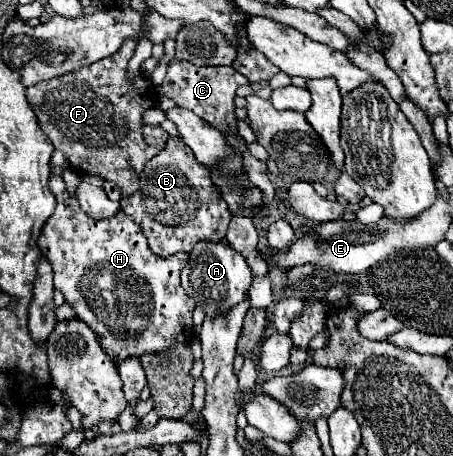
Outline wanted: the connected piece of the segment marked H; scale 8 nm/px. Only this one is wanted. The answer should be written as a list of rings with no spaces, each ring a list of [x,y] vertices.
[[[75,198],[59,202],[43,226],[39,246],[53,266],[55,288],[63,292],[77,318],[101,336],[101,348],[115,362],[191,342],[195,302],[185,296],[179,280],[189,256],[185,252],[167,260],[155,256],[139,224],[123,210],[109,220],[93,220],[81,212]]]

